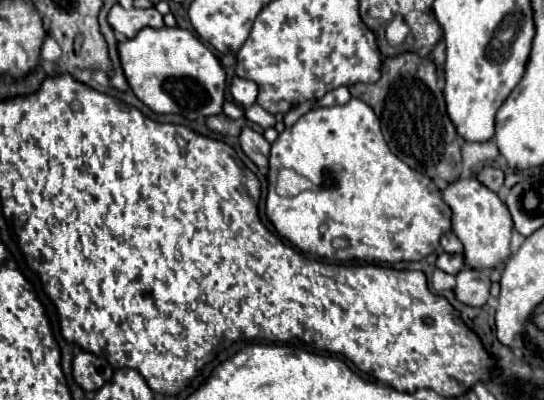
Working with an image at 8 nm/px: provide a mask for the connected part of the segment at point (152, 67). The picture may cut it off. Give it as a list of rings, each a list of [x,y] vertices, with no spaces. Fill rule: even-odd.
[[[144,28],[136,38],[120,42],[120,60],[134,94],[156,114],[180,114],[186,120],[204,120],[222,112],[226,72],[218,58],[184,28]]]

